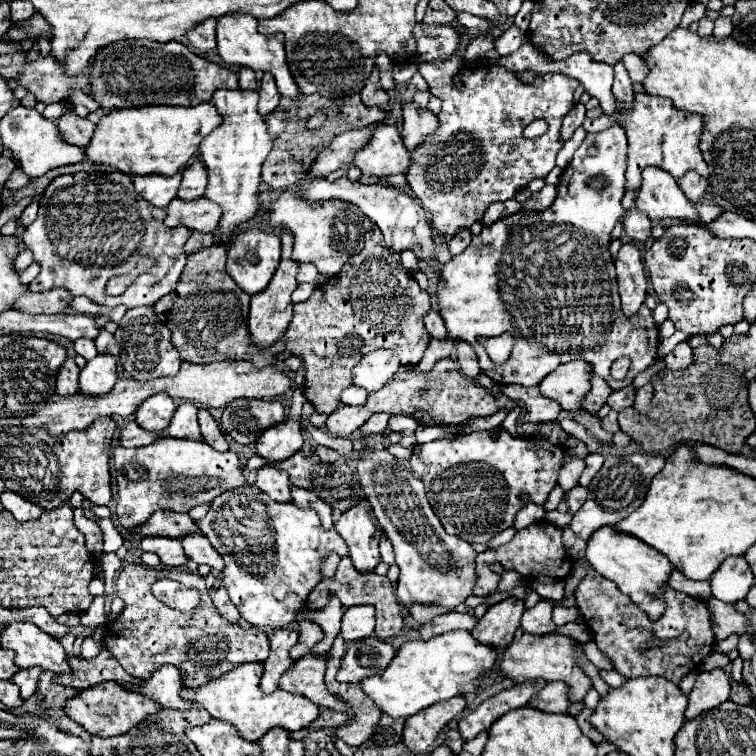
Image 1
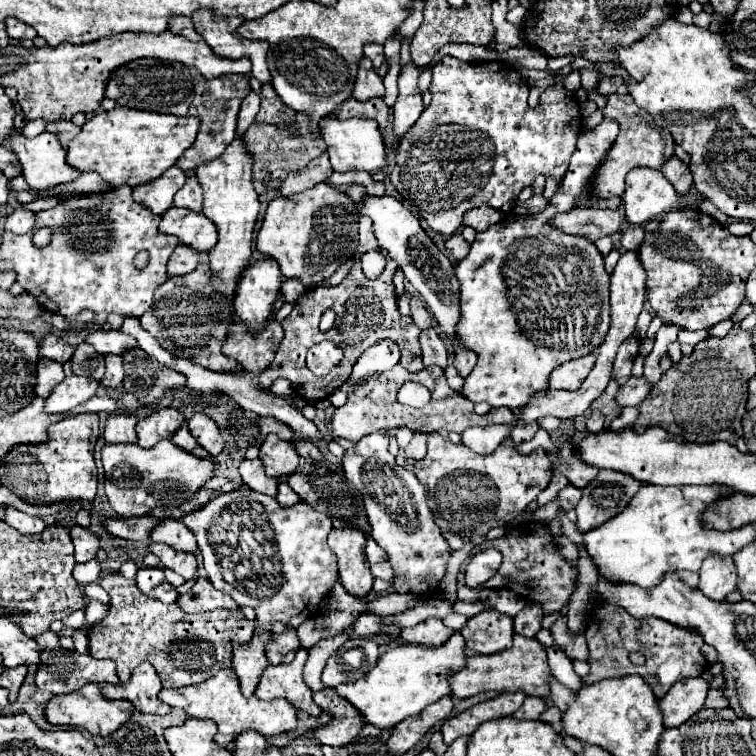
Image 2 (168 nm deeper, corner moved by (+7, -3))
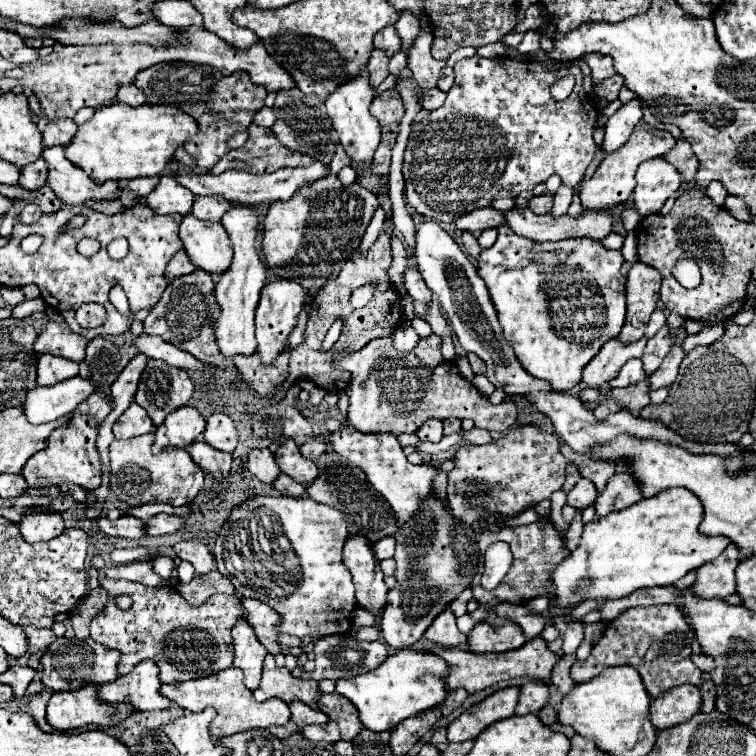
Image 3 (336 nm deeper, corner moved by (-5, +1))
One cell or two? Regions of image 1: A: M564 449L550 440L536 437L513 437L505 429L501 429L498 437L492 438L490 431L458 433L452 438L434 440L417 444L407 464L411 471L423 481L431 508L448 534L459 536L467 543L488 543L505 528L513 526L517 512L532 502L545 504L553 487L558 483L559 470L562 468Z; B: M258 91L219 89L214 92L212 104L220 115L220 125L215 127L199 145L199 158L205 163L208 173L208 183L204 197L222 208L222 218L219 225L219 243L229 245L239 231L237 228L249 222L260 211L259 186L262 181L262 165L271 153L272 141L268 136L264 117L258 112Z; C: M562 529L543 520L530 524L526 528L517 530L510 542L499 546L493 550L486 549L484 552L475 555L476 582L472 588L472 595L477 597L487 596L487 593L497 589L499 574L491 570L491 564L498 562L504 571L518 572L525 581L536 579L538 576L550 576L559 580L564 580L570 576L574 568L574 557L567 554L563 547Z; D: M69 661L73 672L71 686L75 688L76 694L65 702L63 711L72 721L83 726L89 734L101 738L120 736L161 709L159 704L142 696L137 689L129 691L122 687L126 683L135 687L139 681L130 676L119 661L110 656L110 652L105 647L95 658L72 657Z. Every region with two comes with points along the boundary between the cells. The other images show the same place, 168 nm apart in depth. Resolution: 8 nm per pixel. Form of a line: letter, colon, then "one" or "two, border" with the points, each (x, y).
A: one
B: one
C: one
D: two, border (121, 685), (117, 682), (106, 680), (76, 691)

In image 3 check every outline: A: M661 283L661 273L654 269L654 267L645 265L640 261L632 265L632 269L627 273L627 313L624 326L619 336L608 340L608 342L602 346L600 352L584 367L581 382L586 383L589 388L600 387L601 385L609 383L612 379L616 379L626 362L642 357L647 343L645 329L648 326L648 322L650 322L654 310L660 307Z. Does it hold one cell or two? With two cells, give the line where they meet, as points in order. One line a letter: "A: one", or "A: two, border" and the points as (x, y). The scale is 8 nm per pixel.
A: two, border (645, 336), (631, 342), (624, 342), (618, 337)

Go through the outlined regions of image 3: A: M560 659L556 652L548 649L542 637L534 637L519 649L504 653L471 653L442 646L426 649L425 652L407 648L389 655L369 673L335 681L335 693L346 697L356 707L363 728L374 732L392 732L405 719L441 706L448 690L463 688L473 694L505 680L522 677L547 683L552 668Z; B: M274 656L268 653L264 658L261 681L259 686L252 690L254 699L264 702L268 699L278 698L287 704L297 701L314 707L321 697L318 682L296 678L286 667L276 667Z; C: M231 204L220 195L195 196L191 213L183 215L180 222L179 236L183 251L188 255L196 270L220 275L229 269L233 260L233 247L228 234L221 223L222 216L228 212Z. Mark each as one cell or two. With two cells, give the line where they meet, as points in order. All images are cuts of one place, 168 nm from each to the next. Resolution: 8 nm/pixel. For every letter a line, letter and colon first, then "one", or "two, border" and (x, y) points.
A: two, border (425, 652), (437, 654), (446, 663), (447, 672), (443, 679), (443, 684), (447, 690)
B: one
C: two, border (190, 213), (202, 220), (220, 222)

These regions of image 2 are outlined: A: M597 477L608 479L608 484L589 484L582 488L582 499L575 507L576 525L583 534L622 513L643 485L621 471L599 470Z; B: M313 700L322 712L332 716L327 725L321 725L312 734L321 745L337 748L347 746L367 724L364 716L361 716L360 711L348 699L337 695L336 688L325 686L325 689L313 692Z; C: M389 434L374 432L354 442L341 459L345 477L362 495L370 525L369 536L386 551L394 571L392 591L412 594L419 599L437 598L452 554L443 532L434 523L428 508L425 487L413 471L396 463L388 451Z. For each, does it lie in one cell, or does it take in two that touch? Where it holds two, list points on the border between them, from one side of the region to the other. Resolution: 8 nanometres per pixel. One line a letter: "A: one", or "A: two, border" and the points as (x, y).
A: one
B: one
C: one

